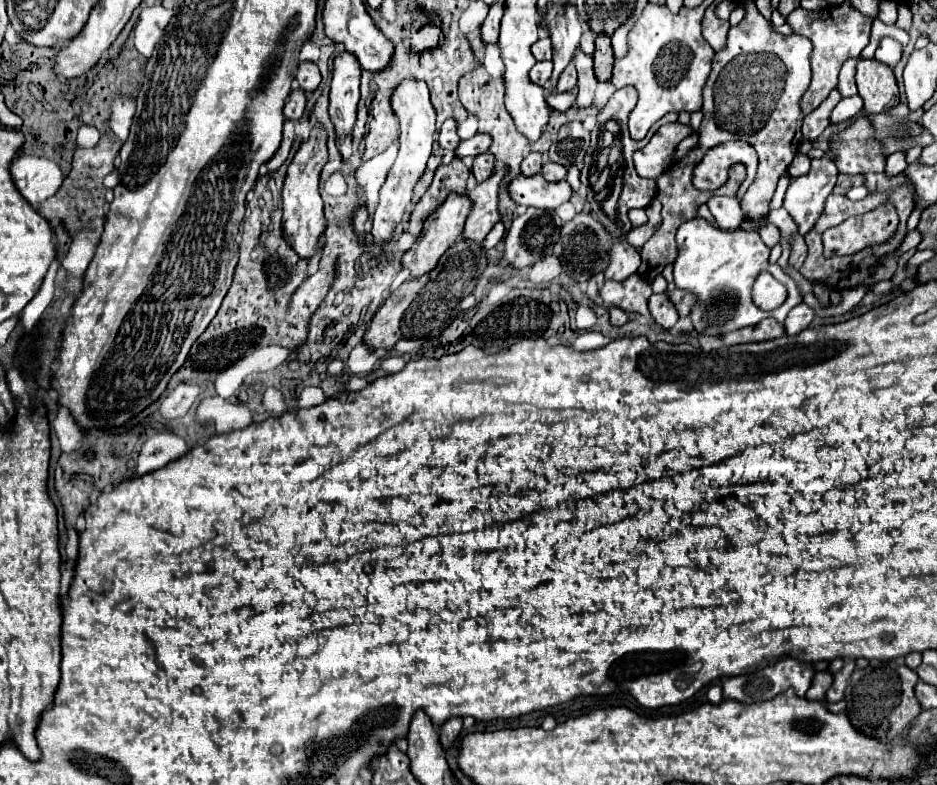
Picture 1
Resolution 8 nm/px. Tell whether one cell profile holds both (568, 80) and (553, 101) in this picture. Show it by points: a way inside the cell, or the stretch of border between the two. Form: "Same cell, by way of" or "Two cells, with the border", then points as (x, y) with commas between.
Two cells, with the border (557, 92), (564, 93), (565, 91), (570, 91), (571, 89), (574, 89), (577, 86)

